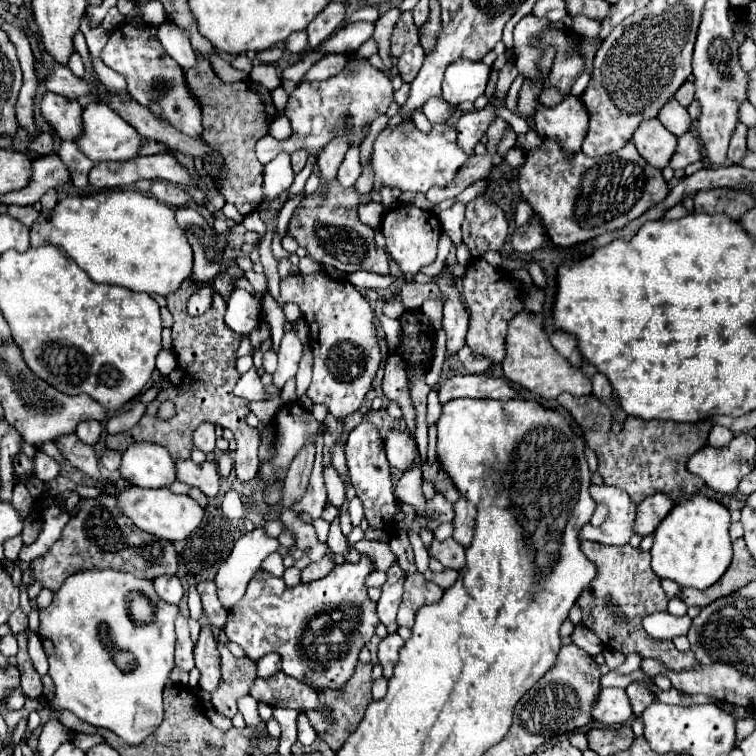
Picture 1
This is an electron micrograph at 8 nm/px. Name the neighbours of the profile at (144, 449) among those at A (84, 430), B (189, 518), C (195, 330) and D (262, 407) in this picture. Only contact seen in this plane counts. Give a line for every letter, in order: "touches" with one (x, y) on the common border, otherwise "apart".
A: apart
B: touches (151, 488)
C: touches (154, 443)
D: apart

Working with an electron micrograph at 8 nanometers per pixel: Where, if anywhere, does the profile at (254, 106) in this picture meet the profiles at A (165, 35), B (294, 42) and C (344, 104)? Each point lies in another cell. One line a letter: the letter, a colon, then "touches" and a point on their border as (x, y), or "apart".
A: touches (193, 65)
B: apart
C: touches (255, 151)

